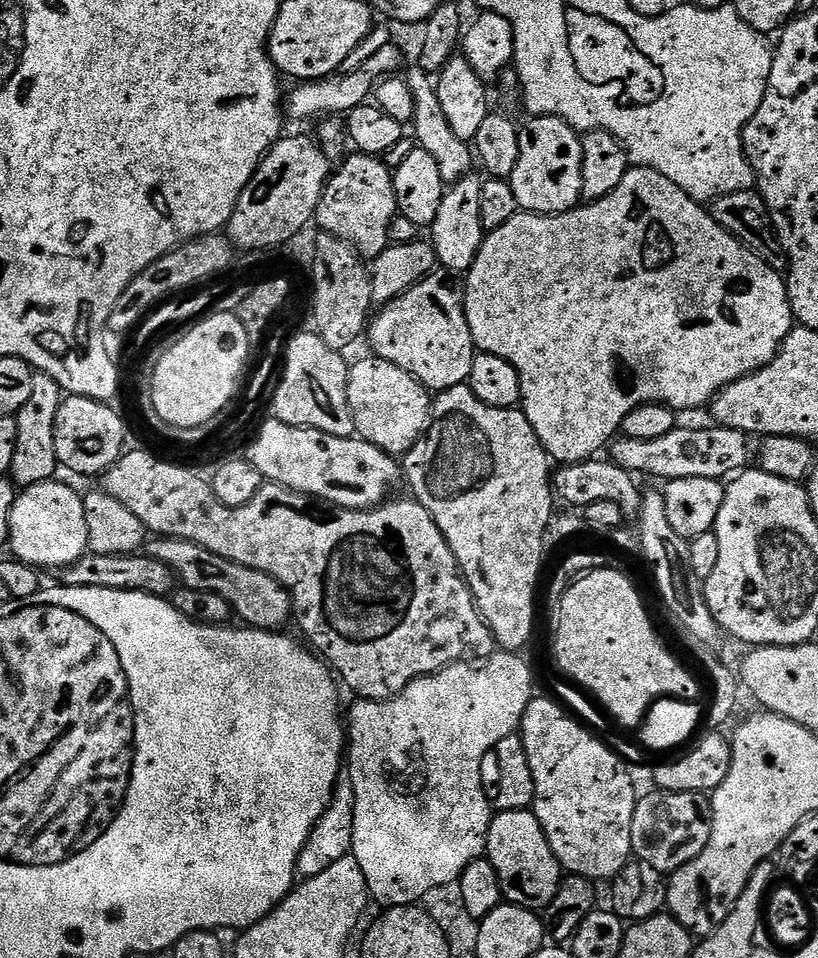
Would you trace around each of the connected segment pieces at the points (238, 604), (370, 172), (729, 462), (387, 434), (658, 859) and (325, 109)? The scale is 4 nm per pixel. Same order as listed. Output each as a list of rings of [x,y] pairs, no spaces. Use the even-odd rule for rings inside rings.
[[[161,536],[147,545],[147,555],[158,558],[158,562],[166,562],[175,572],[179,583],[190,590],[206,590],[226,598],[233,613],[241,616],[243,623],[249,628],[261,628],[264,632],[283,629],[287,620],[294,616],[292,594],[274,578],[262,574],[258,570],[250,570],[250,566],[238,566],[238,562],[230,562],[218,554],[210,554],[202,546],[194,542],[179,540],[173,536]]]
[[[352,154],[339,165],[340,169],[333,171],[321,194],[318,202],[315,221],[319,225],[319,231],[331,234],[345,240],[352,245],[361,257],[375,258],[386,251],[390,245],[388,231],[392,225],[392,219],[398,214],[396,210],[396,195],[394,194],[394,182],[392,181],[393,169],[387,168],[383,159],[379,156],[365,156]]]
[[[677,426],[670,430],[663,438],[654,438],[651,442],[642,442],[640,438],[626,438],[621,435],[613,439],[610,444],[612,453],[610,459],[613,464],[617,464],[622,470],[631,472],[637,477],[657,476],[660,482],[677,480],[678,478],[710,478],[711,480],[723,481],[724,476],[731,477],[739,474],[749,467],[748,464],[754,460],[754,444],[751,444],[749,433],[739,432],[733,428],[723,426],[711,426],[712,428],[684,428]]]
[[[379,358],[371,359],[353,363],[348,374],[348,401],[356,431],[359,439],[400,458],[428,431],[433,397],[406,370]]]
[[[652,790],[649,796],[641,795],[636,802],[634,822],[630,822],[630,838],[635,859],[654,866],[654,870],[671,874],[686,866],[710,842],[712,833],[712,801],[703,792],[661,792]]]
[[[396,42],[382,47],[382,50],[372,58],[367,59],[364,66],[354,73],[336,74],[323,80],[310,80],[295,85],[296,89],[286,96],[286,112],[296,120],[312,120],[317,118],[336,118],[341,114],[353,112],[359,104],[369,103],[377,84],[383,80],[395,77],[396,72],[404,64],[404,52]]]

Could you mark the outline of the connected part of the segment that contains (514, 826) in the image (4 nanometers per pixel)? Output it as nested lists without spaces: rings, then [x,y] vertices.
[[[531,810],[496,812],[490,822],[486,858],[498,874],[501,897],[509,904],[543,910],[560,888],[562,869],[546,838],[544,828]]]

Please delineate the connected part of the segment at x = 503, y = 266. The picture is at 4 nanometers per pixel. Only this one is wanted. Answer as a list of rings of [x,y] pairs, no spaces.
[[[635,166],[629,167],[628,173],[622,178],[622,182],[618,182],[616,189],[606,198],[581,203],[570,212],[562,212],[554,216],[542,216],[535,212],[521,211],[520,215],[510,218],[510,222],[506,222],[506,226],[498,226],[498,230],[487,233],[484,238],[484,245],[478,250],[478,258],[474,258],[472,268],[466,274],[466,283],[463,285],[463,289],[464,309],[468,315],[472,343],[476,345],[479,351],[486,354],[498,354],[498,358],[506,358],[506,362],[510,362],[510,366],[514,366],[514,370],[518,370],[518,378],[522,378],[522,398],[520,399],[519,407],[526,414],[530,426],[534,426],[534,434],[538,434],[538,438],[545,450],[548,451],[549,457],[560,466],[580,464],[583,460],[593,459],[599,453],[596,451],[604,443],[605,447],[617,435],[619,426],[626,418],[626,414],[630,414],[630,410],[634,410],[638,406],[643,404],[666,404],[670,408],[683,410],[683,408],[700,408],[703,404],[704,407],[711,405],[716,396],[734,381],[741,380],[743,376],[757,372],[760,368],[765,368],[778,355],[780,347],[784,345],[784,339],[791,334],[794,327],[794,317],[792,307],[788,301],[788,285],[785,277],[781,273],[774,271],[765,260],[758,258],[758,254],[751,252],[737,236],[731,236],[712,217],[711,211],[701,201],[690,199],[683,190],[678,186],[674,186],[674,182],[670,182],[670,178],[666,178],[666,174],[658,174],[649,168]]]

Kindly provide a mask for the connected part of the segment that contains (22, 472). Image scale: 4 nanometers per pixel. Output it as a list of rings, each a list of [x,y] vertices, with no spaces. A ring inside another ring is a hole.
[[[36,372],[34,386],[30,389],[30,402],[26,402],[26,406],[22,406],[22,410],[15,415],[18,422],[18,446],[14,450],[10,479],[17,489],[41,484],[57,475],[60,463],[54,450],[54,426],[61,399],[62,390],[58,382],[54,382],[54,378],[50,378],[45,372]]]

